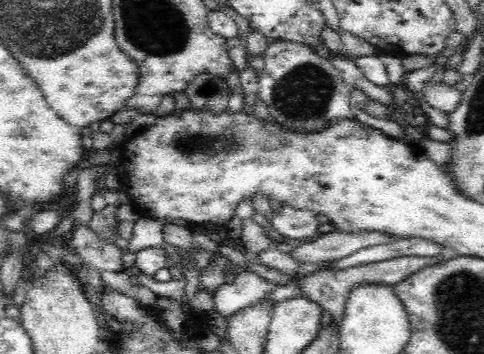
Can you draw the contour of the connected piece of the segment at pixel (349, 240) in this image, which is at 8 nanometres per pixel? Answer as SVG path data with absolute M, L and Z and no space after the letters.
M334 230L320 234L315 240L302 245L287 254L296 258L300 263L320 263L334 261L350 255L364 247L394 241L394 236L382 232L344 232Z

